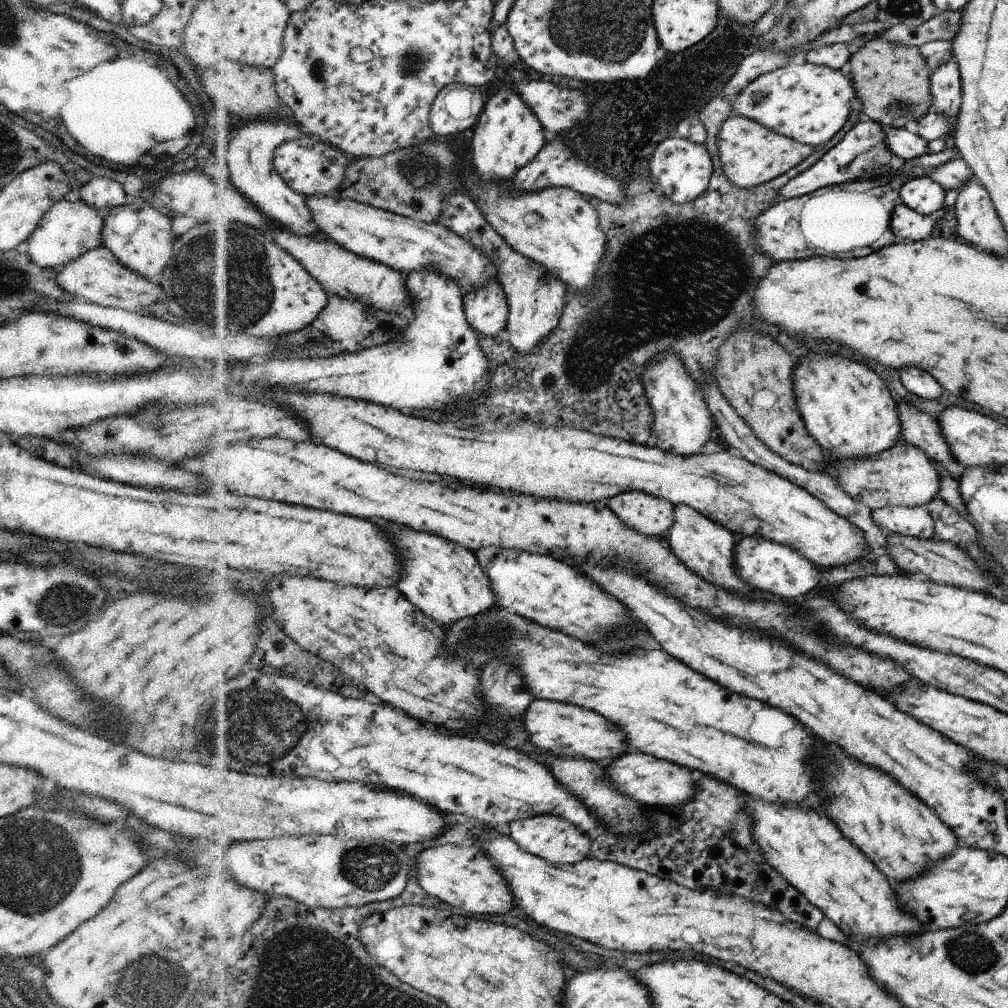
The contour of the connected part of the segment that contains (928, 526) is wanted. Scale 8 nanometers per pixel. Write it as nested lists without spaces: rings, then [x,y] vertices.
[[[925,505],[919,507],[884,507],[872,511],[874,522],[885,533],[932,539],[935,522]]]

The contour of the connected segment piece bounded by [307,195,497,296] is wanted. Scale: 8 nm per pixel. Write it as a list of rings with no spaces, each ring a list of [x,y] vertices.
[[[332,195],[307,196],[307,203],[322,234],[332,238],[348,250],[376,262],[386,263],[392,268],[396,267],[396,270],[399,271],[409,270],[410,274],[412,271],[421,271],[422,269],[442,271],[445,275],[455,278],[463,286],[465,296],[472,289],[480,288],[486,280],[497,279],[497,268],[487,256],[482,254],[482,251],[479,251],[472,243],[466,242],[462,235],[456,234],[450,227],[444,226],[440,222],[427,223],[368,203]]]

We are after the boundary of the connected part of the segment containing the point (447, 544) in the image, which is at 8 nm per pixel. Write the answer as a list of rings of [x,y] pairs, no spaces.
[[[400,530],[392,532],[396,542],[408,550],[408,566],[404,568],[404,582],[400,590],[412,598],[412,602],[427,615],[436,619],[442,626],[451,627],[464,618],[478,617],[479,614],[498,608],[497,594],[492,582],[483,568],[480,568],[476,556],[464,546],[454,544],[442,536]]]

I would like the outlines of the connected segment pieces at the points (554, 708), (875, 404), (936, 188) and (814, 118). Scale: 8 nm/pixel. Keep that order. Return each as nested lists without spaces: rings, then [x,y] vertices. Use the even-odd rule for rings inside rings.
[[[536,699],[527,708],[528,730],[532,730],[532,738],[536,738],[533,743],[541,751],[600,762],[616,761],[631,750],[625,732],[598,711],[548,699]]]
[[[806,354],[800,364],[796,366],[796,390],[799,410],[803,413],[804,422],[812,436],[816,438],[823,448],[826,457],[838,461],[842,457],[867,457],[884,453],[898,443],[900,434],[900,421],[896,404],[884,384],[884,380],[872,372],[866,364],[842,358],[838,354]]]
[[[930,177],[910,179],[901,188],[900,202],[920,214],[932,214],[944,206],[946,190]]]
[[[797,59],[790,61],[785,67],[759,76],[749,85],[742,87],[738,96],[735,96],[732,108],[736,115],[755,120],[781,135],[808,146],[820,147],[840,132],[849,119],[850,111],[856,106],[858,106],[857,90],[852,78],[844,76],[840,69]]]

